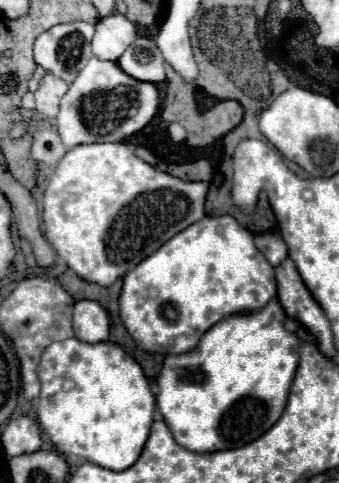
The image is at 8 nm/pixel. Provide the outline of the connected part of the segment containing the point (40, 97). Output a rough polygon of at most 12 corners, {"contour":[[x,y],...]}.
{"contour":[[47,74],[35,92],[37,112],[53,120],[59,100],[69,90],[61,78]]}

